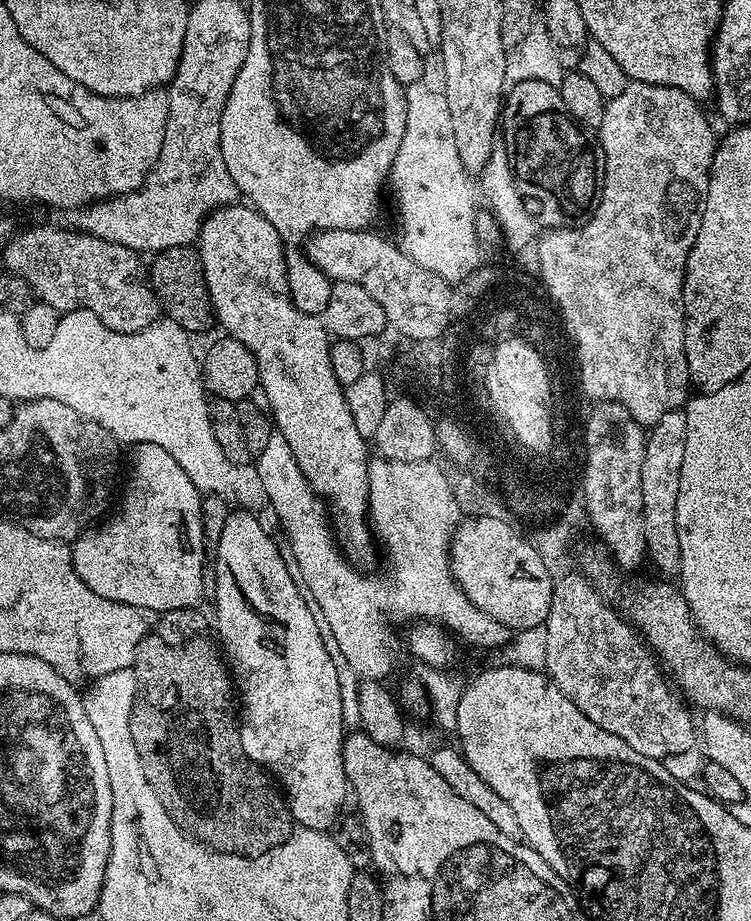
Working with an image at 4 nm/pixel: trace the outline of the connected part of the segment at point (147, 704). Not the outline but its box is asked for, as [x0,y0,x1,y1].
[130,634,294,856]

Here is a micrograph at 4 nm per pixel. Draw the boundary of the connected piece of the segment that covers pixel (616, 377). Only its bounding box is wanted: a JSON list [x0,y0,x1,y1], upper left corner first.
[534,82,718,426]

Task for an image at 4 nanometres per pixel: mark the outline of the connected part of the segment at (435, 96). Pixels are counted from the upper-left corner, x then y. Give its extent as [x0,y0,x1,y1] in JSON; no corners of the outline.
[390,82,478,286]

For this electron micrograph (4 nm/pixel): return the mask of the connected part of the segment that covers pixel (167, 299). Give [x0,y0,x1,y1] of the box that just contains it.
[150,247,214,334]

